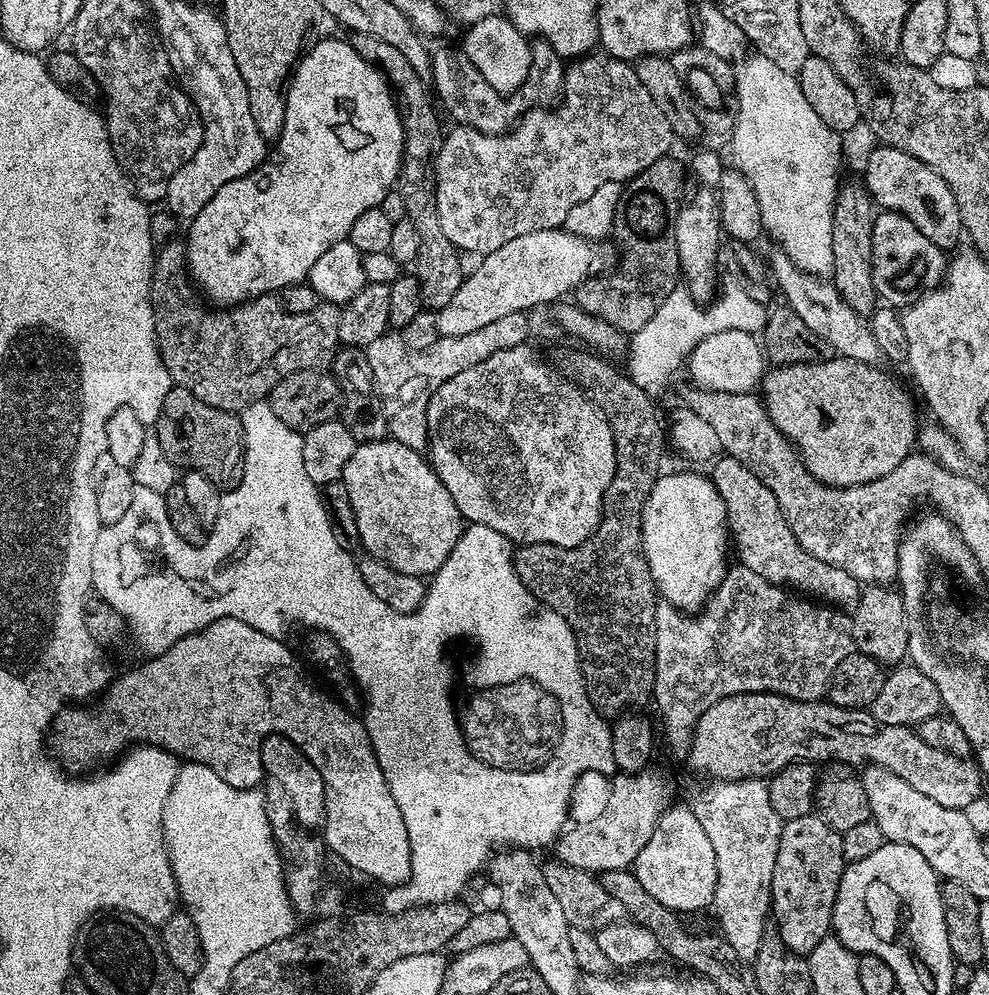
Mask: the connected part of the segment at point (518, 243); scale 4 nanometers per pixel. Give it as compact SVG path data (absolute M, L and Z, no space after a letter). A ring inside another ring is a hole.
M558 227L518 234L518 238L510 238L506 246L493 252L485 251L482 259L473 272L471 269L465 275L454 298L436 312L441 337L474 334L474 330L482 330L482 326L490 326L490 322L498 322L498 318L506 318L506 314L527 313L528 308L539 304L555 305L582 282L592 276L605 275L617 263L618 249L607 239L587 240Z

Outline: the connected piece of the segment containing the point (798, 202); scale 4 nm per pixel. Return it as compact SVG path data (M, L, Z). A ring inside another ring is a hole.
M755 58L756 60L745 59L745 64L737 63L735 65L736 77L736 98L737 110L736 121L734 122L733 130L729 133L723 141L722 159L729 168L738 170L742 175L747 176L748 180L753 184L752 189L756 196L758 196L758 206L764 210L766 209L766 219L764 222L764 232L767 235L772 235L776 239L775 243L784 253L790 258L790 262L794 262L794 266L798 266L802 272L809 272L815 276L822 276L825 278L831 277L834 272L834 242L832 241L832 223L834 222L834 202L836 201L836 194L841 187L842 179L840 180L840 140L842 140L841 133L834 131L830 126L826 126L826 122L822 122L822 118L818 118L818 114L814 114L814 106L810 106L810 102L806 102L806 94L802 94L800 89L799 79L795 75L786 73L779 66L774 66L773 62L763 58ZM761 180L764 184L769 184L772 189L767 196L764 193L764 188L759 184Z

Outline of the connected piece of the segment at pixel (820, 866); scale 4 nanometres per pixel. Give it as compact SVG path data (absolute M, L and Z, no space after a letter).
M813 814L784 821L778 856L774 858L770 920L775 935L786 942L791 952L812 952L833 931L832 915L845 867L842 835L822 822L820 816Z

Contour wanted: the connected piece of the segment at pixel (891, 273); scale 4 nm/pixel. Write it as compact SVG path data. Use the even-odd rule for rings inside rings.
M881 211L872 223L872 273L876 295L885 305L907 306L925 292L937 288L946 271L945 249L934 246L910 218L900 212ZM945 256L945 260L944 260Z

